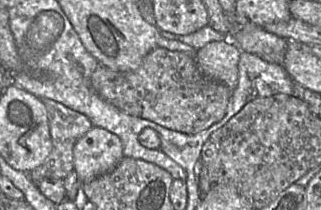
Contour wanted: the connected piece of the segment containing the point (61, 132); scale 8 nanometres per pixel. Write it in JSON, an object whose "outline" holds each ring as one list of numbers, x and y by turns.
{"outline":[[53,100,42,101,47,111,52,150,42,165,29,172,35,184,45,178,66,178,74,169,75,144,93,127,85,115]]}

